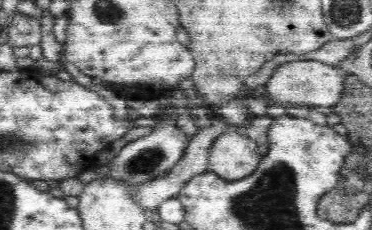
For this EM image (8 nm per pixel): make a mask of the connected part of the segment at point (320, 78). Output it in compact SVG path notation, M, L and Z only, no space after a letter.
M297 60L277 68L270 76L265 89L269 99L279 103L279 105L285 105L285 103L291 103L291 105L319 105L319 107L325 107L323 109L325 111L341 99L346 77L346 73L336 66L321 61Z

